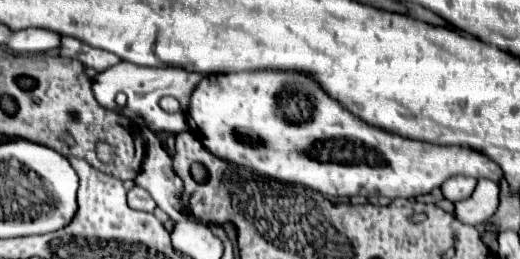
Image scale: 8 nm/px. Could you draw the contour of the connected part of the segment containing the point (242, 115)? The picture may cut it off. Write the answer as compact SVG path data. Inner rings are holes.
M256 70L204 78L198 84L198 90L194 90L192 94L188 126L192 134L196 134L196 138L214 156L236 166L252 168L262 176L270 176L288 184L302 184L328 196L380 194L388 198L414 198L420 194L428 194L456 174L490 178L497 183L503 175L498 164L478 150L410 140L364 122L362 118L346 110L340 102L330 98L328 92L314 78L298 70ZM302 116L310 116L310 120L302 122Z

